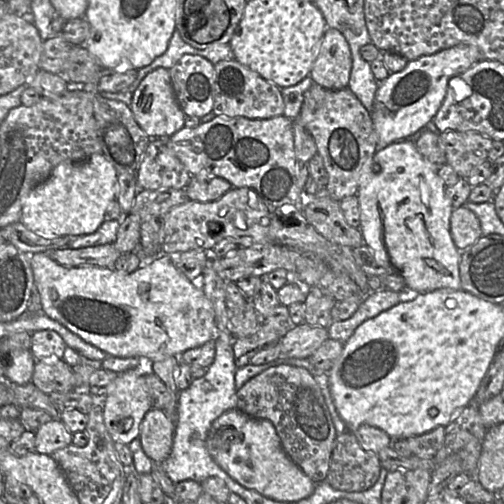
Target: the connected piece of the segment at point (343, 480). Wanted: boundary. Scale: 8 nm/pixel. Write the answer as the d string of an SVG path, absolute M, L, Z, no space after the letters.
M353 432L337 435L326 481L337 490L361 492L372 487L382 469L378 456L364 450Z

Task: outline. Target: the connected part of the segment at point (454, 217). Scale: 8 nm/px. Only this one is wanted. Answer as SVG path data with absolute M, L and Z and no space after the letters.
M465 206L453 209L450 218L450 232L453 242L460 251L474 245L482 237L478 217Z

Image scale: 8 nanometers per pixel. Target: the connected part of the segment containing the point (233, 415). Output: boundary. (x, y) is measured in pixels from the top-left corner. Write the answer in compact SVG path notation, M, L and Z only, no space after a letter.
M237 408L213 421L206 447L214 461L245 488L282 502L297 502L309 497L316 486L285 453L274 425L266 419L248 416Z

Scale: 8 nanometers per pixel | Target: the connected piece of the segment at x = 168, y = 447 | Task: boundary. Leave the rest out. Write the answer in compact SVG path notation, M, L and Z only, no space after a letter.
M151 408L144 416L139 439L143 451L154 463L163 463L171 454L175 431L173 415Z

